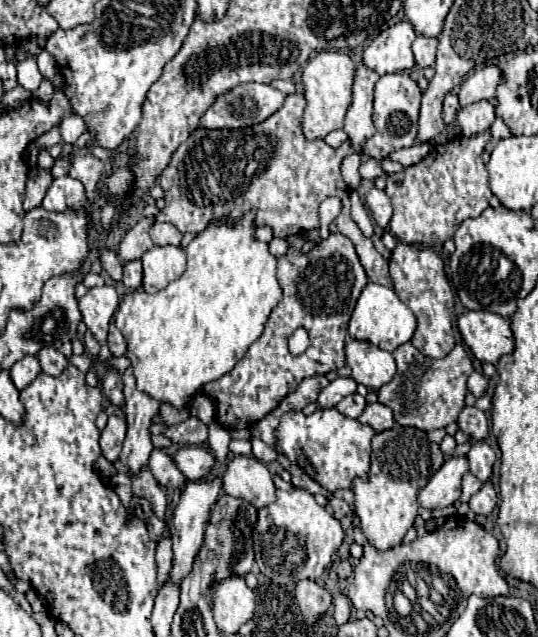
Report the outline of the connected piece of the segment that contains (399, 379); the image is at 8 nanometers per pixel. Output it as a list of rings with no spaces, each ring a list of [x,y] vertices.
[[[404,343],[392,355],[396,359],[398,371],[390,383],[378,389],[378,401],[392,409],[394,421],[398,425],[424,431],[434,431],[456,421],[464,409],[464,397],[468,393],[466,379],[474,371],[472,359],[464,347],[456,345],[446,357],[432,359],[422,355],[412,343]]]

